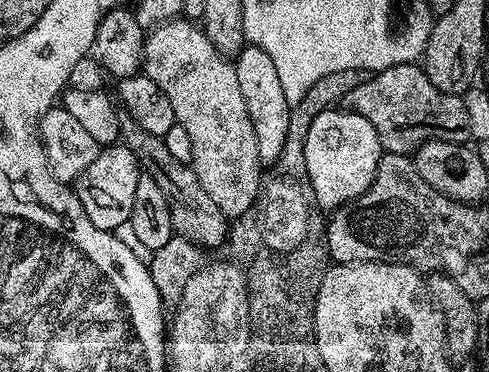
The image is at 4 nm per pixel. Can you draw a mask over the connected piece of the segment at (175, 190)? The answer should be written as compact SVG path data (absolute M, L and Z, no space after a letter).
M118 110L117 116L121 130L120 142L135 155L140 170L149 175L151 181L155 181L155 185L159 185L167 197L167 209L171 209L174 232L197 247L216 249L222 246L229 234L230 220L219 209L219 205L207 197L207 189L199 185L199 177L193 172L192 166L171 157L164 138L155 133L147 133L147 129L143 129L139 121L132 119L125 110Z

